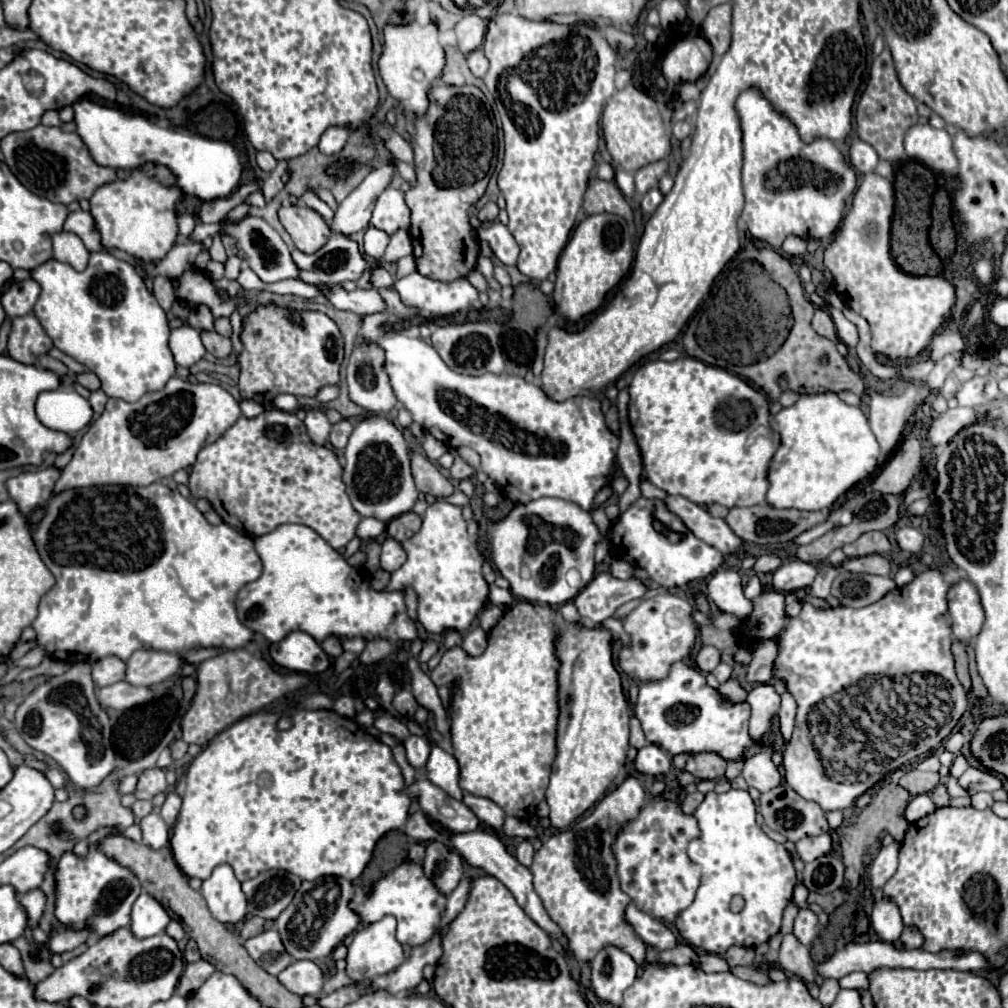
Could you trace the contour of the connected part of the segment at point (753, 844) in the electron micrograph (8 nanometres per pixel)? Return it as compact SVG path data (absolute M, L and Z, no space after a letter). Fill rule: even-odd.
M730 789L726 793L710 791L706 793L704 801L694 811L694 815L698 819L702 835L700 839L690 843L688 855L694 863L702 867L702 885L696 893L694 903L680 913L676 921L678 931L690 945L700 947L708 953L718 953L718 955L722 955L732 945L756 947L760 943L766 943L772 935L780 931L782 911L792 901L792 891L794 891L794 885L798 883L796 869L792 865L792 859L788 857L788 851L784 849L782 843L776 843L760 829L760 825L756 823L756 805L748 791L742 791L742 789ZM734 895L742 895L746 901L740 913L730 911L730 899Z

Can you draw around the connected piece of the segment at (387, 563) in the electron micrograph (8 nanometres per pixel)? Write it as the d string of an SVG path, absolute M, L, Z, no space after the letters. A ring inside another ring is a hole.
M386 539L384 545L382 545L380 569L388 571L388 573L394 573L396 569L400 569L404 565L404 561L406 561L406 553L400 547L400 543L394 541L394 539Z

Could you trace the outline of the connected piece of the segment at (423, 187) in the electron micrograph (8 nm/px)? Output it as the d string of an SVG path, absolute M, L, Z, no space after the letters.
M436 83L432 85L430 89L430 107L428 107L428 115L424 119L418 119L416 125L414 125L414 133L412 133L412 141L414 141L414 155L416 155L416 175L418 175L418 181L416 185L406 191L406 203L412 211L412 227L410 227L410 237L412 237L412 245L414 245L414 257L416 257L416 265L418 265L418 271L422 275L428 275L428 277L434 277L434 279L440 279L440 281L452 281L452 279L458 279L458 277L466 277L474 265L476 265L476 257L478 257L478 243L476 243L476 237L468 225L468 209L484 195L488 182L490 179L482 179L470 187L450 187L450 189L444 189L444 187L438 187L436 181L432 179L432 161L434 161L434 127L436 127L436 121L444 115L446 107L440 111L440 105L436 105L432 101L432 91L438 91L434 89Z

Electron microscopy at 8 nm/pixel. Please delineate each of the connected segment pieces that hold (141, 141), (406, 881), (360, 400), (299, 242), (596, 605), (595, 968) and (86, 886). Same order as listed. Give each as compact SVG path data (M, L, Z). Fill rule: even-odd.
M80 99L72 107L76 133L86 143L92 159L102 167L114 167L124 171L140 169L144 167L144 163L168 167L174 177L174 185L184 195L196 197L200 201L228 197L240 183L242 165L236 149L226 141L166 129L142 115L126 113L118 107L106 107L88 99Z
M410 861L402 863L390 875L380 879L374 885L372 893L360 905L352 903L352 909L356 909L360 913L364 923L374 923L378 919L382 919L384 915L394 915L398 919L396 939L400 943L408 943L412 947L428 941L434 935L444 907L446 907L446 897L436 891L436 887L432 885L430 879L424 877L422 865L410 863Z
M356 343L346 369L350 399L376 415L390 413L398 403L382 363L384 353L380 347Z
M288 205L280 207L278 213L284 229L302 253L316 253L322 245L326 245L330 237L330 227L314 209Z
M598 573L574 599L578 613L592 623L600 623L614 615L614 611L632 601L640 599L648 593L648 581L632 577L628 581L620 581L610 573Z
M606 945L592 961L592 987L598 997L612 1005L622 1003L622 991L638 975L638 963L616 945Z
M96 843L88 847L84 857L66 851L56 865L54 881L54 917L66 929L82 929L82 925L90 925L98 939L130 925L132 905L142 893L138 877L134 877L134 873L130 873L130 869L124 865L118 865L118 861L112 857L106 857L106 853L102 853Z

